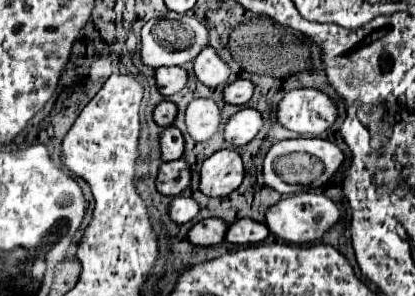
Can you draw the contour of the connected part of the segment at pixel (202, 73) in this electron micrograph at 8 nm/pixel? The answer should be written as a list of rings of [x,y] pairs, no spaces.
[[[206,47],[194,61],[194,71],[200,83],[204,83],[206,87],[220,87],[228,83],[230,77],[230,67],[228,63],[224,63],[220,59],[220,55],[216,53],[214,47]]]

